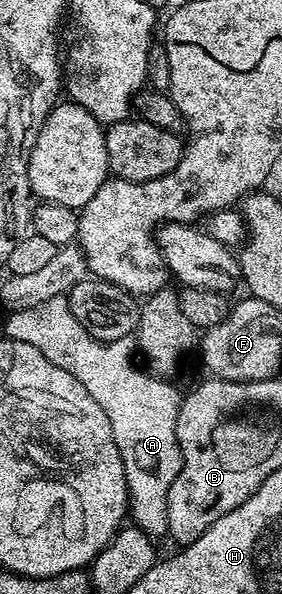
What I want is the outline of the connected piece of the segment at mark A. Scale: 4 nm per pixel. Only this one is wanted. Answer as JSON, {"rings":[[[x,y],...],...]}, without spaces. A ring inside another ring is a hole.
{"rings":[[[69,309],[63,319],[57,319],[57,365],[75,375],[75,379],[79,379],[83,387],[93,385],[95,389],[92,391],[107,391],[107,381],[111,379],[121,381],[121,391],[109,392],[109,407],[103,407],[103,411],[111,423],[115,443],[121,452],[127,487],[130,489],[133,483],[141,485],[149,481],[149,489],[153,489],[151,493],[159,497],[163,509],[163,501],[167,501],[171,483],[175,483],[181,470],[181,445],[177,442],[177,412],[181,406],[182,394],[177,393],[175,386],[160,381],[160,376],[149,371],[144,373],[133,366],[135,349],[132,344],[129,346],[129,337],[120,337],[117,341],[97,341],[90,334],[85,337],[88,331],[81,333],[84,328],[82,326],[77,329],[78,324],[79,319],[75,319],[75,315],[71,315]]]}

